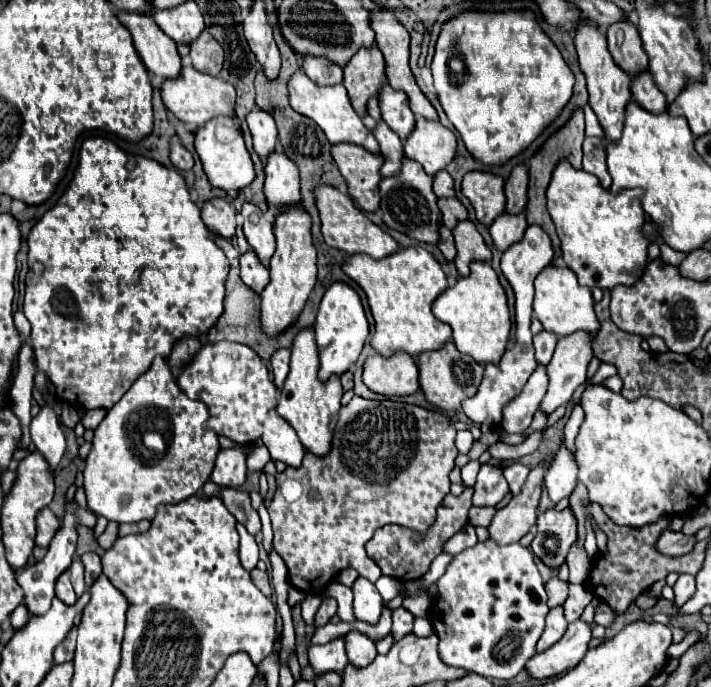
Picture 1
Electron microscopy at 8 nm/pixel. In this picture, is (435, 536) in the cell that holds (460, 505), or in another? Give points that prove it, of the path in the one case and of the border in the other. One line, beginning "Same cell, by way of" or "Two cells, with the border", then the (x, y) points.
Same cell, by way of (451, 513), (440, 525)

